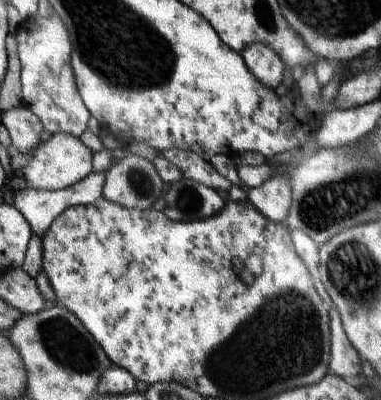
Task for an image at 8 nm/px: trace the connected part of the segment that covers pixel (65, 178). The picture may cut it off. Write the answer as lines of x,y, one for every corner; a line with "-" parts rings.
65,133
53,134
49,140
42,142
29,155
29,163
21,168
19,175
25,179
28,188
58,191
72,187
86,179
93,172
94,153
82,141

